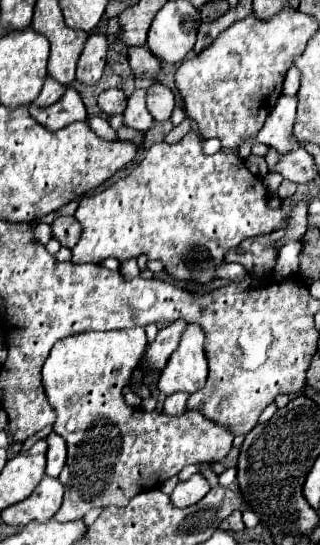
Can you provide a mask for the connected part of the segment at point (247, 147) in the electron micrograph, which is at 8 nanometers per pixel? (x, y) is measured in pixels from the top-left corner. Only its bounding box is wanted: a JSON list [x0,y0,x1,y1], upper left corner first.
[237,95,299,159]

